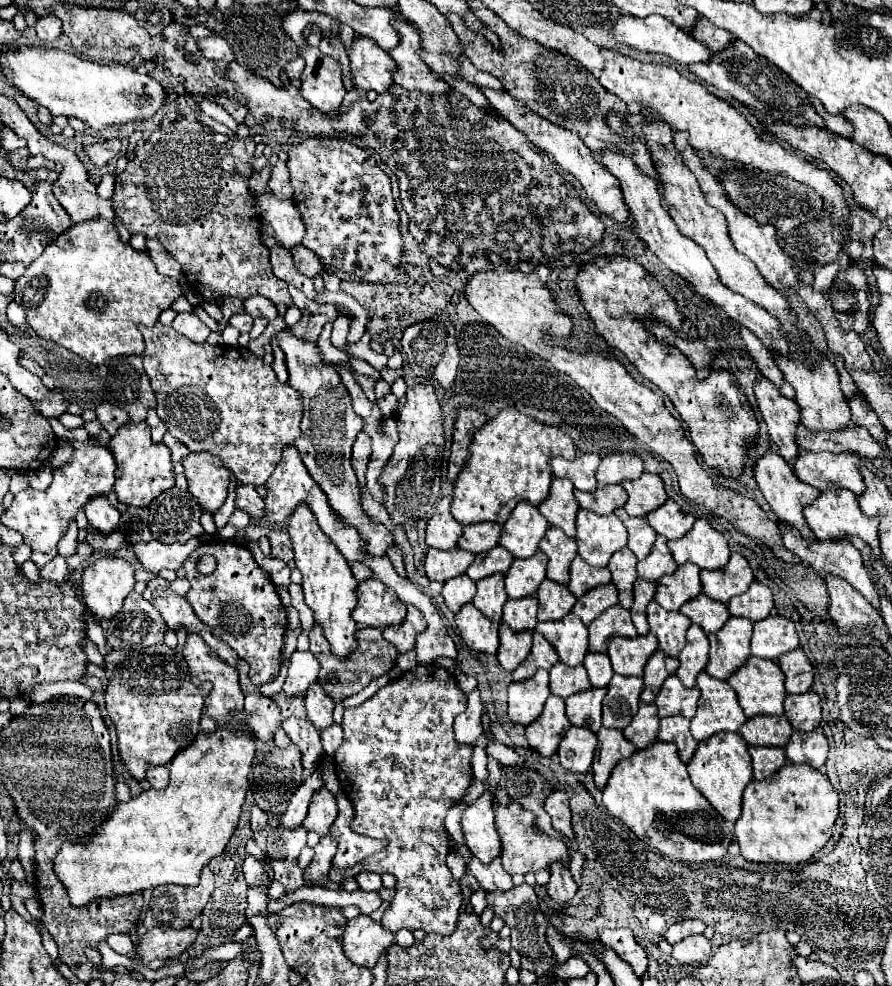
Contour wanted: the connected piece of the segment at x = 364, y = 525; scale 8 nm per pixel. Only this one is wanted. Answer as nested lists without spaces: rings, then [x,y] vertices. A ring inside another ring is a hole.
[[[287,327],[277,335],[277,341],[287,357],[289,385],[301,395],[303,401],[301,437],[295,439],[295,445],[301,453],[301,459],[309,475],[327,495],[333,513],[343,523],[357,529],[359,537],[365,541],[365,553],[373,557],[387,555],[387,549],[393,545],[393,533],[383,523],[369,519],[361,509],[361,497],[359,497],[361,493],[359,493],[355,471],[351,467],[351,445],[357,433],[361,431],[363,421],[355,415],[351,407],[351,399],[347,399],[347,389],[339,383],[339,375],[335,375],[335,367],[323,365],[317,343],[307,343],[293,337]]]

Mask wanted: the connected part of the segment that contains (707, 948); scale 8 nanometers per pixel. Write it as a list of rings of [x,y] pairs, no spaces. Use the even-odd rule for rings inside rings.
[[[689,935],[687,939],[673,945],[673,957],[679,963],[703,963],[711,955],[711,943],[705,935]]]

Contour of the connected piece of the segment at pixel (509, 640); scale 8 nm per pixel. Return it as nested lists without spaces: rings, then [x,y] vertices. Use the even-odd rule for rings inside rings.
[[[501,623],[499,627],[499,649],[497,649],[497,659],[503,669],[513,671],[517,665],[523,663],[523,659],[529,655],[531,649],[531,633],[513,633],[507,623]]]

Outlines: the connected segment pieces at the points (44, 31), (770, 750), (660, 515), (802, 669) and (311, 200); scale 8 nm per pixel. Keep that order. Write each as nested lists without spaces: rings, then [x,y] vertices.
[[[53,15],[47,17],[39,17],[39,21],[35,23],[37,29],[37,37],[43,41],[55,41],[61,35],[61,21]]]
[[[749,747],[749,753],[753,759],[753,777],[759,781],[771,777],[787,763],[787,755],[779,747]]]
[[[667,499],[655,511],[651,511],[645,519],[665,539],[679,539],[679,537],[683,537],[695,523],[695,517],[689,515],[689,513],[683,513],[679,509],[679,505],[675,501],[671,501],[671,499]]]
[[[801,649],[779,657],[779,667],[785,673],[787,693],[805,693],[813,685],[813,667]]]
[[[307,137],[289,151],[287,167],[291,171],[291,187],[295,191],[293,201],[301,211],[307,231],[303,237],[303,245],[313,251],[325,267],[341,269],[369,283],[391,283],[399,273],[403,243],[389,175],[381,169],[381,165],[365,149],[355,147],[349,141]]]

